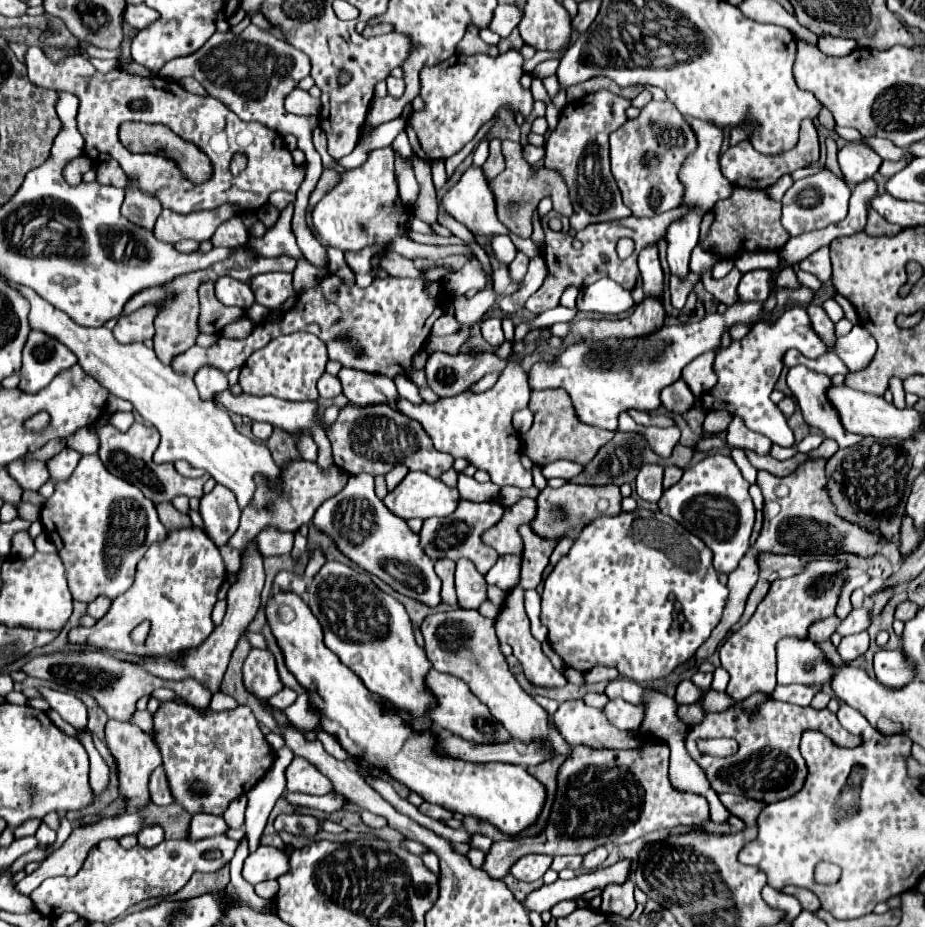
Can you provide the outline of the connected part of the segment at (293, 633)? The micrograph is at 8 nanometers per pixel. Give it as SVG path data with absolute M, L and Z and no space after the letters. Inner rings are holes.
M281 591L275 593L267 603L267 621L273 635L277 637L279 647L283 649L287 669L311 695L313 707L321 711L323 731L331 735L335 733L339 743L343 743L343 749L347 749L351 755L387 769L391 777L419 793L425 801L443 805L451 813L487 821L509 837L517 837L539 819L547 799L547 789L543 783L539 783L527 773L527 769L519 765L477 765L435 755L435 751L431 751L435 749L435 737L409 729L407 723L403 723L401 717L397 717L391 707L387 707L387 703L367 691L363 681L323 643L321 625L299 595ZM281 605L289 605L295 611L295 619L291 623L279 621Z

